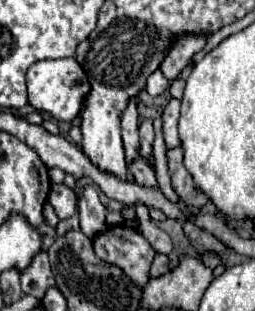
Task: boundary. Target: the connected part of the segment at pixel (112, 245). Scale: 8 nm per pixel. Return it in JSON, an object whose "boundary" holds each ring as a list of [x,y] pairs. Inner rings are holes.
{"boundary":[[[125,224],[111,226],[107,232],[95,236],[93,246],[101,260],[119,266],[135,286],[143,288],[149,282],[149,266],[155,258],[155,250],[135,228]]]}

